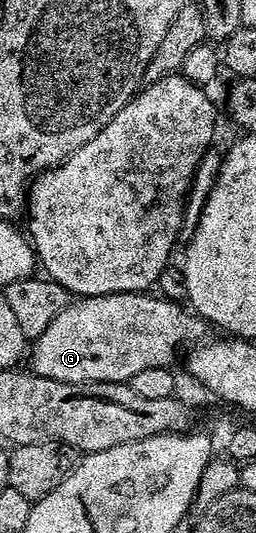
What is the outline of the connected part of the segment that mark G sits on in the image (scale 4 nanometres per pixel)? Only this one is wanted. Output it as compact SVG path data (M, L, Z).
M132 293L130 295L102 295L101 297L89 297L88 299L79 297L74 301L68 302L67 308L59 314L57 321L53 321L53 325L49 325L49 329L45 329L45 333L41 333L41 337L34 340L33 346L29 351L30 370L36 375L52 379L53 381L61 381L62 383L72 383L73 385L81 385L82 383L126 383L130 384L133 377L137 377L137 373L145 373L145 369L161 369L162 367L171 367L174 359L178 357L179 350L182 347L190 348L192 345L199 345L208 338L209 324L207 320L200 319L194 310L188 309L186 306L173 303L170 299L156 297L151 293Z

